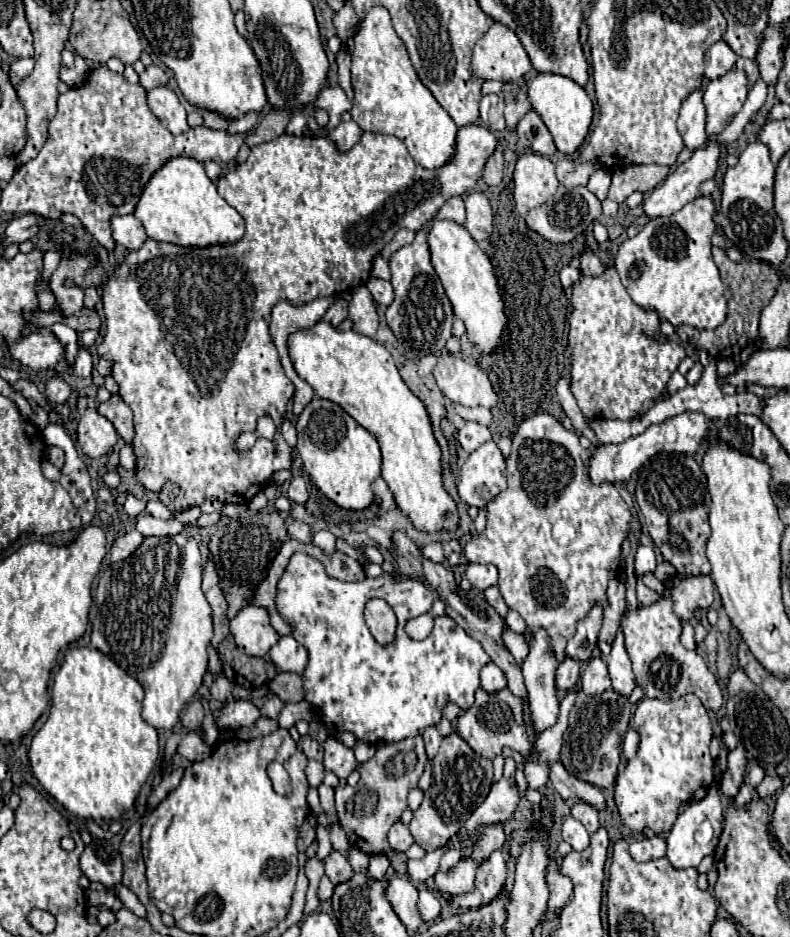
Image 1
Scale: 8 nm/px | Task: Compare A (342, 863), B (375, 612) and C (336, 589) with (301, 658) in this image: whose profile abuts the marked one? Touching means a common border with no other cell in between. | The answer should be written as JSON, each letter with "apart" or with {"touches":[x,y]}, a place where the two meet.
{"A":"apart","B":"apart","C":{"touches":[305,648]}}

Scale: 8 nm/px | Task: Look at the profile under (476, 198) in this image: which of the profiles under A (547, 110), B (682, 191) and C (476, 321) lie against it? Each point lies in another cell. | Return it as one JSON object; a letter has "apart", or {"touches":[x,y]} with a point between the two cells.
{"A":"apart","B":"apart","C":{"touches":[471,235]}}

